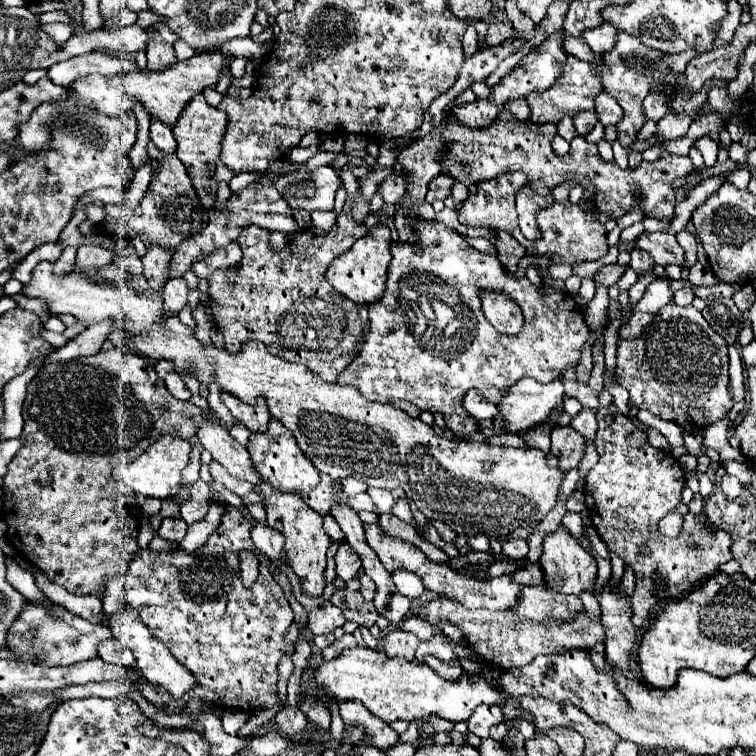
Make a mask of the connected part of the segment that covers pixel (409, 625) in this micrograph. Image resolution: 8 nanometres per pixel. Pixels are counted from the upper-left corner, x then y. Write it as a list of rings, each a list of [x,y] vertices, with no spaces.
[[[409,617],[409,619],[405,619],[405,621],[401,623],[401,629],[403,629],[403,631],[409,631],[409,633],[413,633],[413,635],[417,635],[421,641],[433,637],[433,635],[439,631],[437,625],[431,625],[431,623],[427,623],[427,621],[419,619],[419,617]]]

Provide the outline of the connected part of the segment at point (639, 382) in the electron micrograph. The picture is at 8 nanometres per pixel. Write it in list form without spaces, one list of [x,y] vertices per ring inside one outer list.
[[[673,301],[661,309],[651,325],[643,331],[635,341],[619,341],[617,345],[617,369],[615,379],[621,387],[629,391],[629,407],[645,409],[659,419],[677,423],[683,431],[699,435],[709,425],[723,419],[733,407],[733,399],[729,395],[729,357],[725,339],[711,329],[699,309],[693,305],[679,307]]]

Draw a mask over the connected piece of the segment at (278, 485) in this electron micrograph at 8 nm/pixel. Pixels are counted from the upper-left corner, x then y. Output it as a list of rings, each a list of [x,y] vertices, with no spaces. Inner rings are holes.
[[[271,419],[265,433],[253,433],[247,441],[247,449],[251,453],[251,459],[253,459],[259,475],[271,487],[275,487],[279,491],[299,493],[299,491],[311,491],[319,485],[319,471],[311,465],[307,455],[299,449],[295,437],[291,437],[291,431],[283,429],[283,425],[279,425],[279,421]]]

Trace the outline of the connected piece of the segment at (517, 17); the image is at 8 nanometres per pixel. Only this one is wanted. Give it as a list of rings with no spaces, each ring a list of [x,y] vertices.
[[[505,1],[505,11],[507,11],[507,17],[513,23],[513,27],[515,27],[517,33],[521,33],[521,35],[531,35],[533,33],[535,23],[517,9],[515,1]]]

